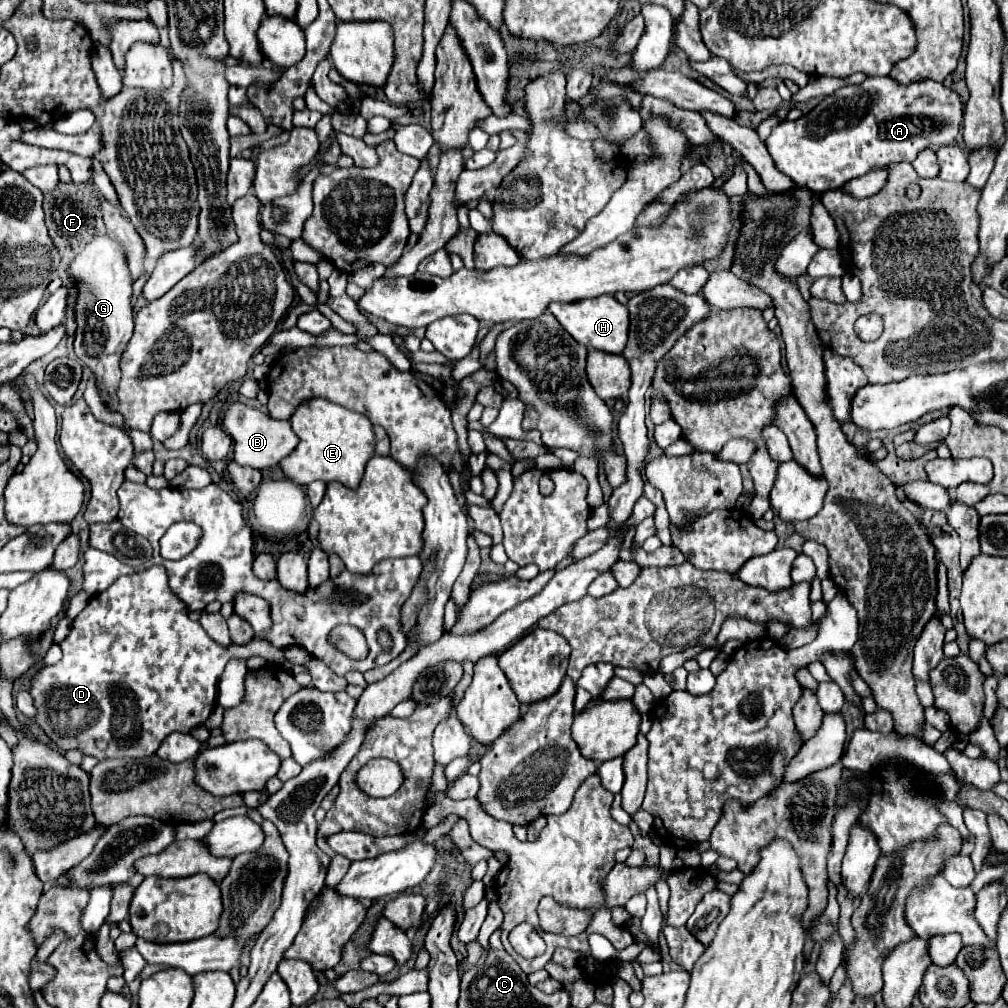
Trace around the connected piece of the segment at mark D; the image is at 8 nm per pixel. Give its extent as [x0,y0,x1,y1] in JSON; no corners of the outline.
[30,564,287,758]

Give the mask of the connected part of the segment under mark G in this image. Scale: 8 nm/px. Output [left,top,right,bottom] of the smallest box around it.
[68,236,134,408]

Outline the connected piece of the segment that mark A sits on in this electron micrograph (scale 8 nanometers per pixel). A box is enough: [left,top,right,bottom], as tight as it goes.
[766,78,964,194]

